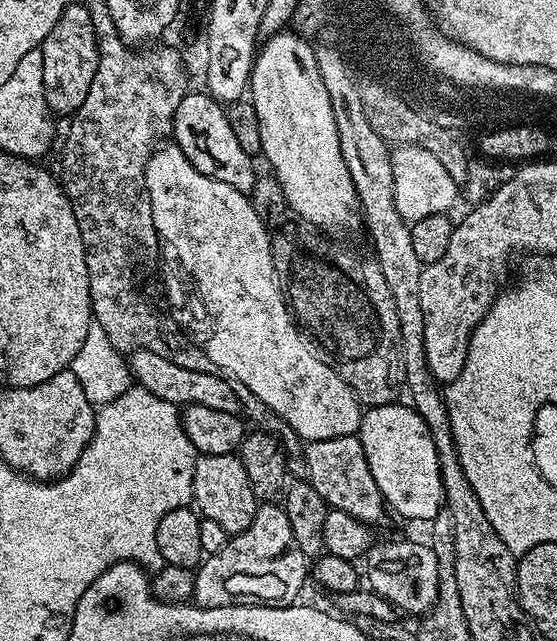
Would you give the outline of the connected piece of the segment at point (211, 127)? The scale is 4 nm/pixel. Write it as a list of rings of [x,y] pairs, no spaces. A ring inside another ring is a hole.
[[[189,90],[182,102],[178,102],[178,110],[172,119],[174,143],[202,174],[218,182],[226,182],[226,186],[234,186],[234,190],[248,194],[252,191],[258,169],[252,165],[239,134],[232,129],[232,124],[224,112],[227,112],[225,105],[209,96],[207,91]]]

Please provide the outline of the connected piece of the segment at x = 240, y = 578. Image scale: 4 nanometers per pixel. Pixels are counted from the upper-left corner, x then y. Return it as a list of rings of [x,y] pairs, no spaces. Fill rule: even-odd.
[[[264,502],[254,514],[254,522],[237,536],[229,536],[218,554],[205,556],[195,569],[191,599],[198,608],[221,608],[231,604],[255,604],[286,608],[301,599],[304,579],[310,576],[310,560],[294,538],[294,526],[279,503]]]

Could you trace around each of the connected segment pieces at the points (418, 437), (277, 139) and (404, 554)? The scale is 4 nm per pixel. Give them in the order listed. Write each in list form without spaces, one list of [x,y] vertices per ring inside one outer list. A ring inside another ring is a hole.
[[[407,403],[371,405],[361,415],[358,435],[362,442],[362,450],[366,454],[366,462],[370,466],[370,474],[374,474],[374,482],[378,482],[378,490],[382,490],[384,503],[392,508],[404,520],[425,520],[431,522],[444,508],[444,487],[438,466],[438,450],[434,450],[434,438],[430,438],[430,430],[426,422]]]
[[[283,30],[274,33],[264,43],[259,45],[256,53],[256,61],[252,63],[252,83],[250,85],[250,100],[252,96],[252,108],[256,111],[256,128],[260,131],[260,148],[268,159],[271,175],[276,177],[286,194],[286,202],[293,213],[296,212],[301,221],[309,226],[319,226],[325,233],[352,232],[362,224],[360,215],[360,203],[358,194],[354,190],[354,178],[350,178],[350,170],[346,170],[346,158],[342,158],[342,146],[338,146],[338,126],[334,126],[334,110],[330,110],[330,94],[326,94],[326,85],[322,82],[322,74],[318,74],[318,62],[316,61],[316,48],[308,45],[300,36],[295,36],[291,30]]]
[[[384,540],[373,543],[366,553],[368,560],[368,584],[371,591],[376,592],[382,598],[386,598],[401,613],[409,612],[415,618],[423,617],[431,611],[438,598],[438,560],[434,550],[427,543],[419,544],[416,540]]]

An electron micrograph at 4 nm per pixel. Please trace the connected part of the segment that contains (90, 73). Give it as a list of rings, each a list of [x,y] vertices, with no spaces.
[[[72,2],[62,10],[62,18],[54,22],[54,30],[46,34],[39,50],[42,54],[42,86],[48,110],[57,117],[71,117],[82,106],[82,102],[86,102],[86,94],[90,94],[90,82],[94,82],[100,61],[92,15],[83,3]]]

